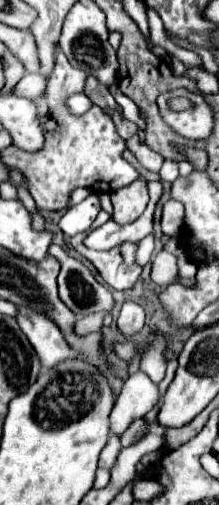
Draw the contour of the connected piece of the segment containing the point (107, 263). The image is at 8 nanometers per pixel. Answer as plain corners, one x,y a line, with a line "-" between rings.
75,235
71,237
71,245
77,253
81,253
83,257
87,257
99,271
99,275
103,277
103,281
113,287
113,289
129,289
135,285
135,281
139,279
143,267
139,267
135,263
135,251
137,245
135,243
123,243
121,247
115,247
111,251
103,251
99,253
99,259
95,257
97,253
87,249
83,245
85,235

